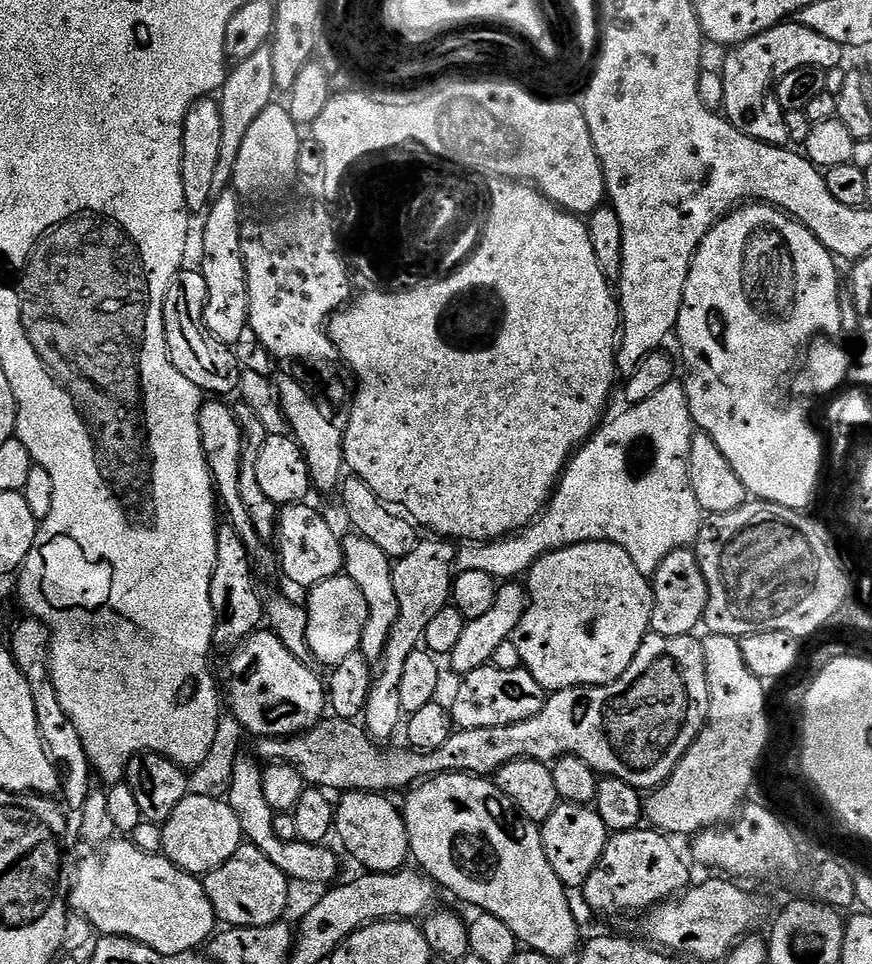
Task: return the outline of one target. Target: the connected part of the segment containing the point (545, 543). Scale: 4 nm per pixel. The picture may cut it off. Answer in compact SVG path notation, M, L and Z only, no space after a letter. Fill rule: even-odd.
M680 382L667 384L654 394L654 398L646 398L646 402L625 409L621 416L612 421L609 419L573 455L552 493L552 499L548 501L548 507L528 527L502 540L461 543L456 554L455 571L478 570L490 574L498 582L512 582L529 572L538 558L554 550L582 542L614 542L630 554L634 566L638 566L643 576L651 578L668 554L689 547L700 529L702 513L688 477L694 425L685 385Z

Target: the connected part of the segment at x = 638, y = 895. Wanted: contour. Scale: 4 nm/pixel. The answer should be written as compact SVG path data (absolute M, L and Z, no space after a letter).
M641 826L629 832L613 832L609 835L606 846L602 850L602 858L598 866L586 878L582 895L584 900L596 912L604 916L620 916L623 912L644 912L673 899L677 894L689 887L688 868L682 857L676 853L676 848L665 833L659 830L649 830Z

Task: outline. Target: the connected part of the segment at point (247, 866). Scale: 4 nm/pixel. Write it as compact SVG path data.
M241 843L229 860L203 877L202 883L221 925L230 928L270 926L285 919L290 887L288 876L282 874L282 870L278 870L278 866L274 866L274 862L270 862L270 858L253 844Z

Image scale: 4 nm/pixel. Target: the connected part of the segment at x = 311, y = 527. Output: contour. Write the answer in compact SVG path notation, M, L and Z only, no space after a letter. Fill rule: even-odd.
M308 502L285 504L278 512L278 568L284 571L284 576L292 584L297 584L303 590L311 590L316 584L326 582L330 578L341 575L345 571L341 533L336 533L328 525L328 520L316 508L311 508Z

